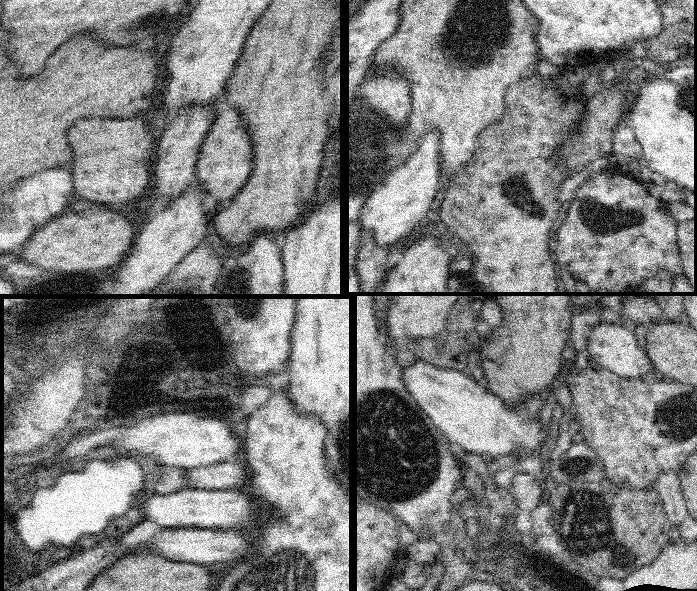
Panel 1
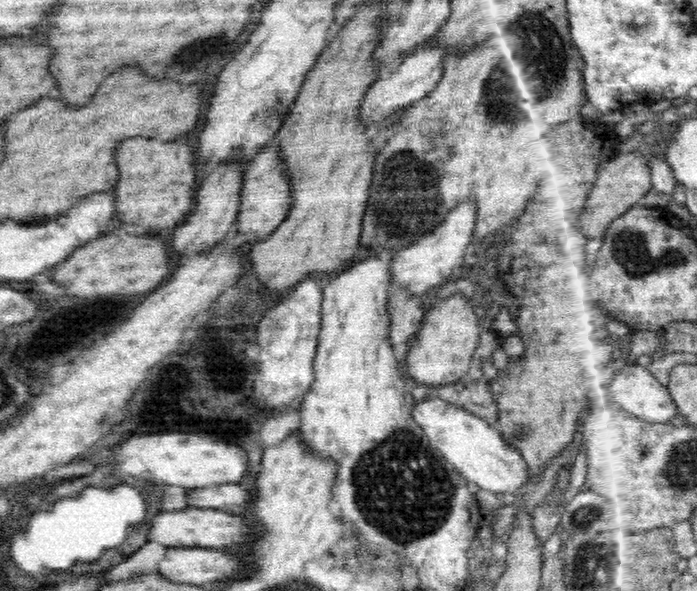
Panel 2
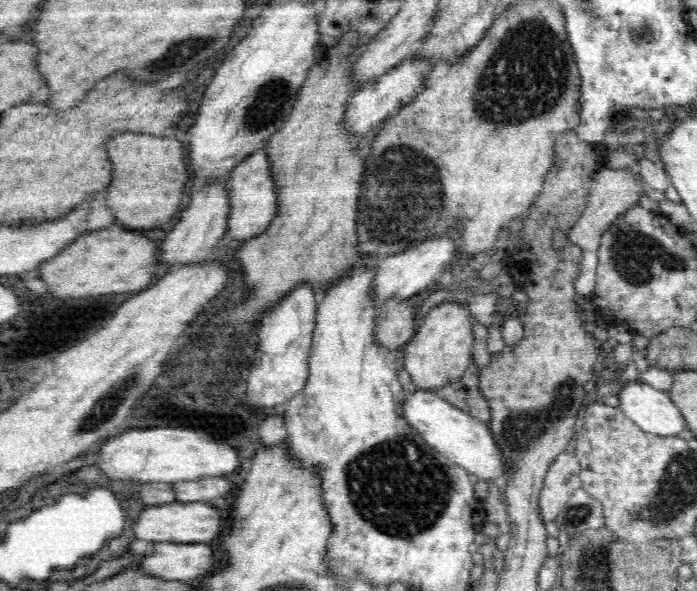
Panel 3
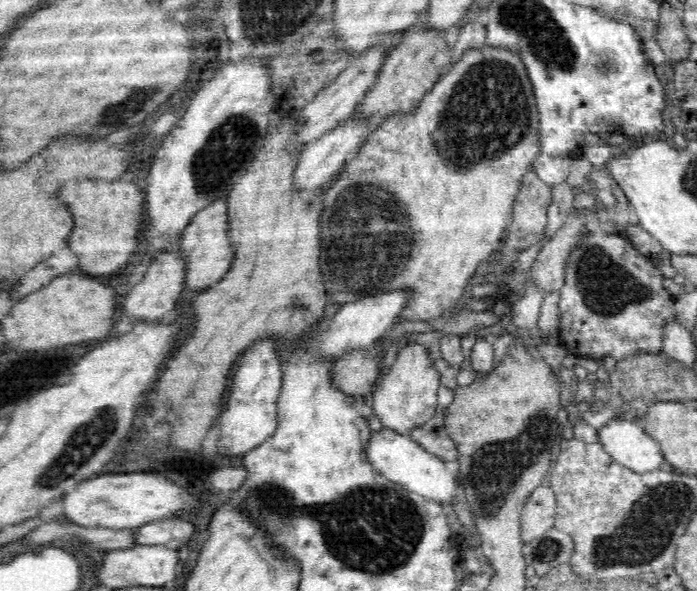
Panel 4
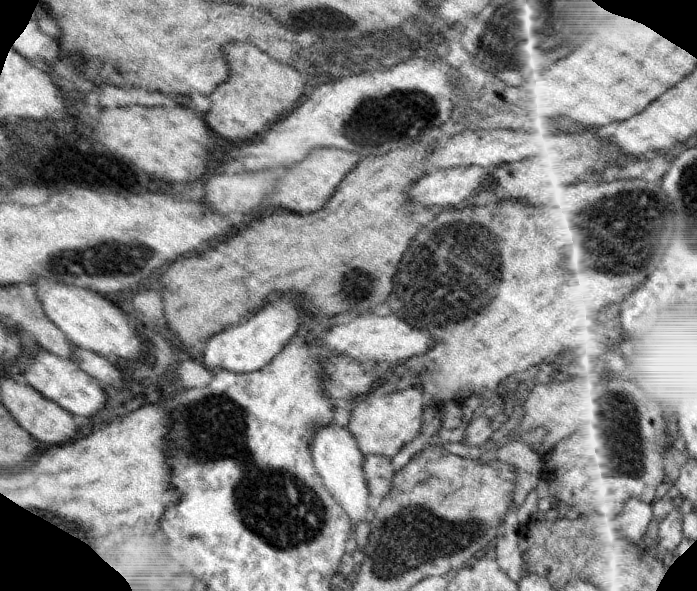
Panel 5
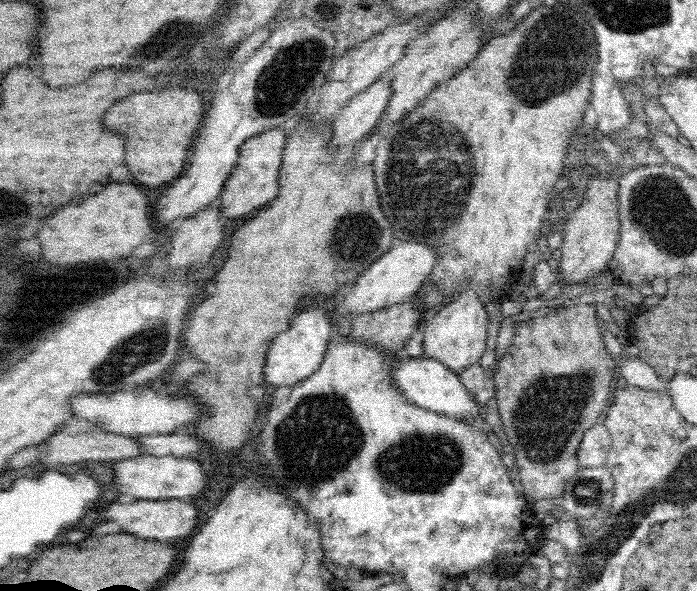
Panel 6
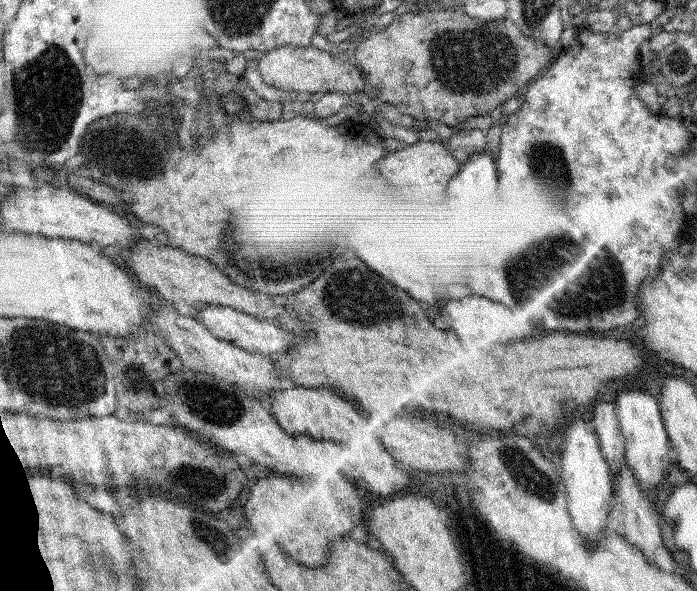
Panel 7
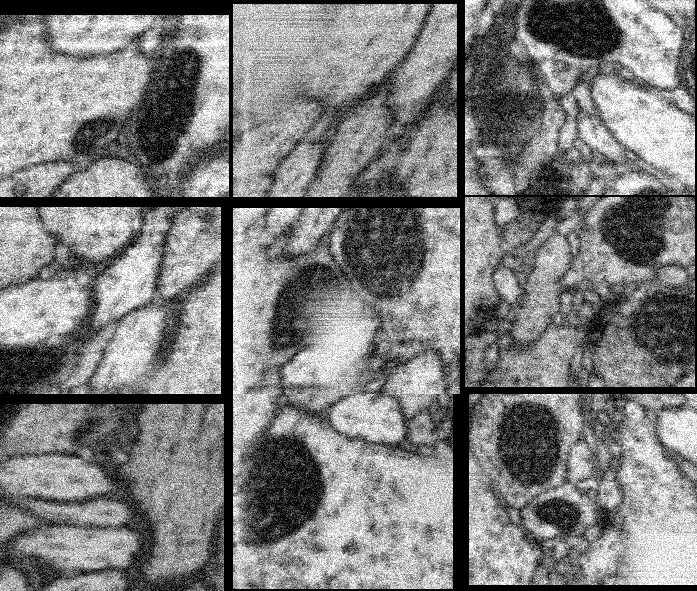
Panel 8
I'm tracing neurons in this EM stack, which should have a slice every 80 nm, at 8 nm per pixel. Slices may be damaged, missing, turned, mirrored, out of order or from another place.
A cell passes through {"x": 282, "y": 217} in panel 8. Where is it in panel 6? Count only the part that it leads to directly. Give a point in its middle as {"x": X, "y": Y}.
{"x": 356, "y": 122}

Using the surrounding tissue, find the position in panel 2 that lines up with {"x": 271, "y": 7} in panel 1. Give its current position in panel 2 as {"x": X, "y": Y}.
{"x": 331, "y": 37}

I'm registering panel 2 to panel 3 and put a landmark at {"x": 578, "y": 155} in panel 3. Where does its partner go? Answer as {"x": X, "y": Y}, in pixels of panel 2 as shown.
{"x": 576, "y": 149}

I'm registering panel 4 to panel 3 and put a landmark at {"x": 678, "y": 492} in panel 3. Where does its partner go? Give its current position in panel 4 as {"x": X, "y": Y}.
{"x": 653, "y": 521}

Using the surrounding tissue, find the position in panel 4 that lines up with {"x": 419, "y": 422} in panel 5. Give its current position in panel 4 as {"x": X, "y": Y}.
{"x": 430, "y": 380}

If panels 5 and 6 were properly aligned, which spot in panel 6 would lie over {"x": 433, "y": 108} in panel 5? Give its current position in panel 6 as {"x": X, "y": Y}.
{"x": 322, "y": 41}

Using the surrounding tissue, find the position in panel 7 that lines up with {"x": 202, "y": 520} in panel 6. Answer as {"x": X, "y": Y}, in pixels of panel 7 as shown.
{"x": 667, "y": 362}

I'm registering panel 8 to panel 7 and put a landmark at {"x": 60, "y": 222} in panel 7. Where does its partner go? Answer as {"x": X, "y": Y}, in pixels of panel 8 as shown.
{"x": 447, "y": 12}

